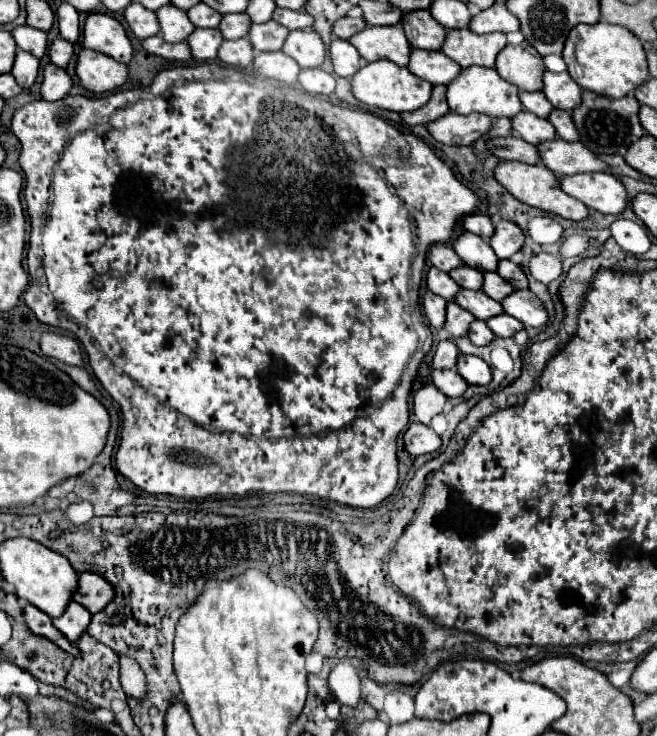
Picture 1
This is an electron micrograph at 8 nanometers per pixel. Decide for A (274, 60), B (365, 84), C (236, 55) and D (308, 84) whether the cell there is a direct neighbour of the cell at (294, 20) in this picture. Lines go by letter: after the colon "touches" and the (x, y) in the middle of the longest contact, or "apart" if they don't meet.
A: apart
B: apart
C: apart
D: apart

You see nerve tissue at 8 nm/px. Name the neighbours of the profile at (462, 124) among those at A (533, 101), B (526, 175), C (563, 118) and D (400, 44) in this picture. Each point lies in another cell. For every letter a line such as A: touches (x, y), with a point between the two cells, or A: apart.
A: apart
B: apart
C: apart
D: apart

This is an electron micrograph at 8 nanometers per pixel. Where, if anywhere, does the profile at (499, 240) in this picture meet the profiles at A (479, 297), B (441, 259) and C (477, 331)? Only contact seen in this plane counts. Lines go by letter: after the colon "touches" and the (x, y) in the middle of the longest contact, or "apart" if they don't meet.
A: apart
B: apart
C: apart

